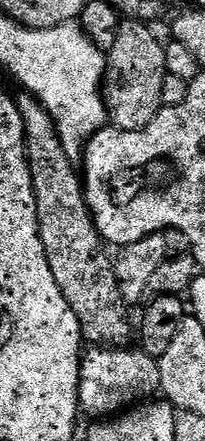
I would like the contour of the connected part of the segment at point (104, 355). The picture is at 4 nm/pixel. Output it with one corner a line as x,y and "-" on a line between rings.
93,348
82,357
81,379
77,389
77,404
89,420
108,420
152,399
161,388
161,367
158,359
144,349

